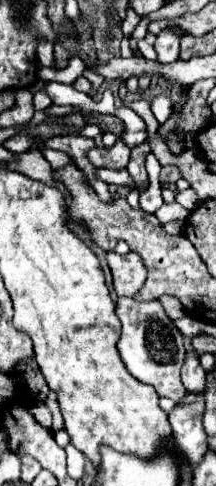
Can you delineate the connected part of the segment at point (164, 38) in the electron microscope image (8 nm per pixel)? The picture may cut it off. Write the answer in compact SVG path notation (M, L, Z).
M171 28L161 30L155 40L155 50L157 50L159 62L161 60L177 60L179 58L179 36Z

